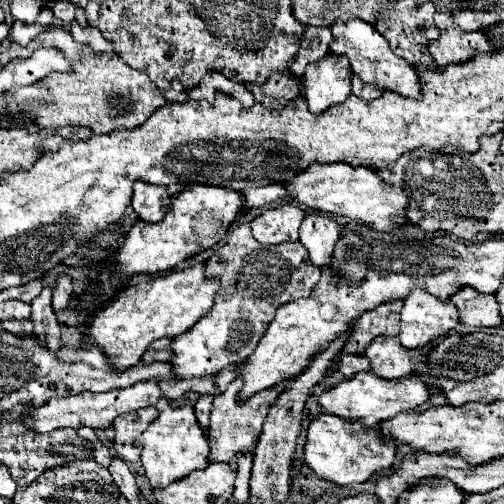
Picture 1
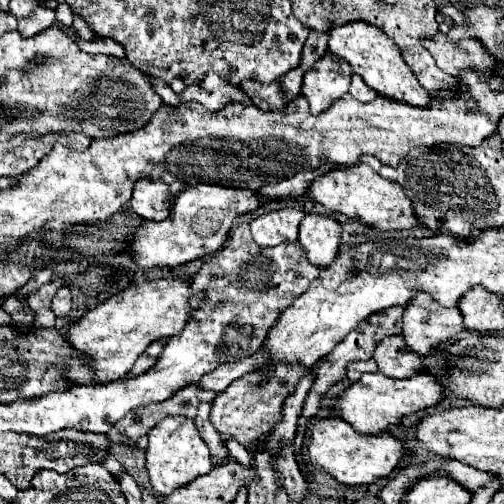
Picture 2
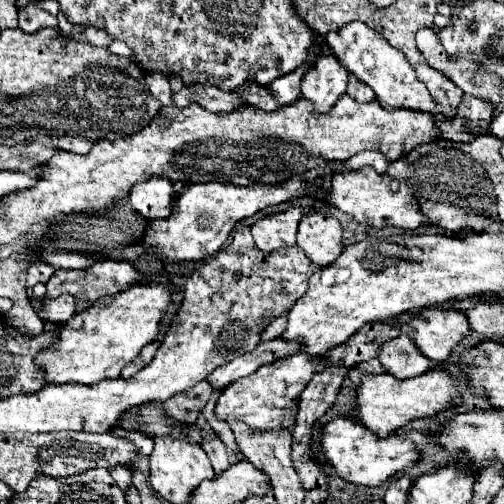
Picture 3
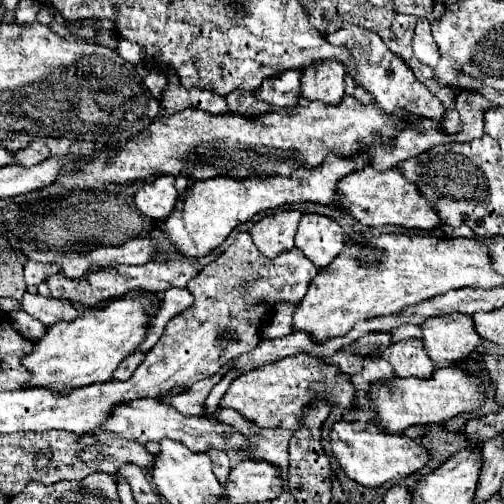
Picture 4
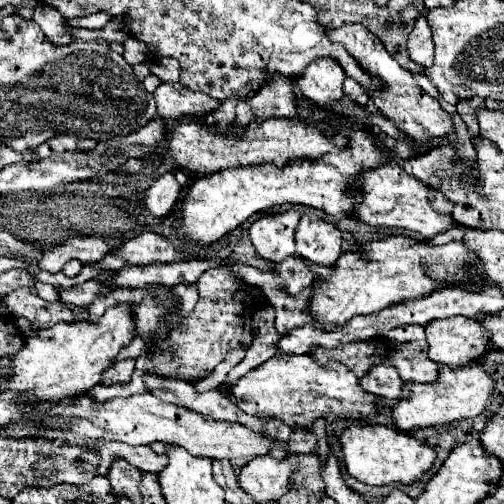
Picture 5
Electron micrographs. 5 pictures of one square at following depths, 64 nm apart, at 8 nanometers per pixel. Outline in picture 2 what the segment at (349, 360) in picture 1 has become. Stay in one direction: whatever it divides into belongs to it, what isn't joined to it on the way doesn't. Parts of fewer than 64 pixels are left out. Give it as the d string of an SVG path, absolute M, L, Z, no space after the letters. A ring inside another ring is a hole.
M368 360L368 362L352 362L352 364L348 364L348 380L350 380L350 382L356 382L364 372L378 372L374 360Z

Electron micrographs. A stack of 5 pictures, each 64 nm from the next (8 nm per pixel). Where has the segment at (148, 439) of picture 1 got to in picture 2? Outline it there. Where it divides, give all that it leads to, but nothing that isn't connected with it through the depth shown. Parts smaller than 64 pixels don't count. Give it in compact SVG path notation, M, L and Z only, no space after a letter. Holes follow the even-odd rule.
M168 416L154 430L148 432L150 446L146 450L146 468L150 472L150 484L160 496L170 496L176 488L190 484L196 476L204 476L212 470L208 446L202 442L194 420L184 416Z

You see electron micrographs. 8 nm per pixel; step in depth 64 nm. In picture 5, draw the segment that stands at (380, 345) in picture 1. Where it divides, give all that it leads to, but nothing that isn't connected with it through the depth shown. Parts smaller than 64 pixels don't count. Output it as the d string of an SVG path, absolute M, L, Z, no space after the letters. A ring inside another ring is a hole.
M412 340L390 350L392 364L406 382L434 382L438 378L438 364L428 358L428 342Z

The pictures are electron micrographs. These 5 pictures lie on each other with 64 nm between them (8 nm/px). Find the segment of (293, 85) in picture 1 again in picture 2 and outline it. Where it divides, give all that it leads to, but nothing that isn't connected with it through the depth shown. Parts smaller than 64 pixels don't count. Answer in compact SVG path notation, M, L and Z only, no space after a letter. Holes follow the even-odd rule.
M246 80L244 84L240 84L240 88L258 108L264 108L266 112L286 108L286 102L282 100L282 92L280 92L280 80L274 80L268 86L254 86L252 80Z

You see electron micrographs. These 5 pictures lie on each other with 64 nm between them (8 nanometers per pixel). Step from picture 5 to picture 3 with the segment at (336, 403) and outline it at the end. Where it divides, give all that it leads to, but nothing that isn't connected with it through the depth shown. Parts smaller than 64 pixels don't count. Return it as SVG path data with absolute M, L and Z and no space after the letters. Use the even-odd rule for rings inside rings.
M302 352L280 358L274 364L262 366L254 374L246 378L238 378L224 388L216 404L216 416L222 420L238 418L246 422L250 428L274 430L274 428L282 428L282 422L286 420L286 412L288 412L288 422L284 422L284 428L292 428L296 424L294 418L298 412L302 390L306 388L308 380L312 380L316 372L322 372L322 368L324 368L322 362L308 360L308 356L302 356Z

